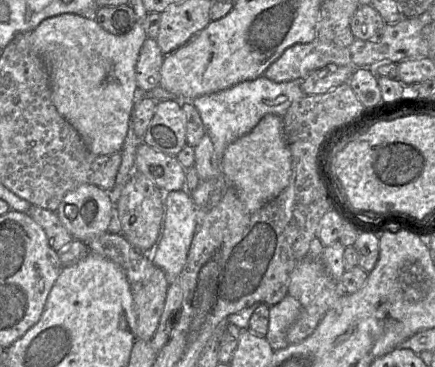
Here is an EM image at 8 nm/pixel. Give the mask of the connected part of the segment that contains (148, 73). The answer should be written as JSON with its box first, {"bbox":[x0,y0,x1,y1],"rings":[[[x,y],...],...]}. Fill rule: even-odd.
{"bbox":[136,37,164,93],"rings":[[[147,37],[136,64],[136,82],[139,90],[148,93],[160,85],[160,70],[164,57],[156,39]]]}

